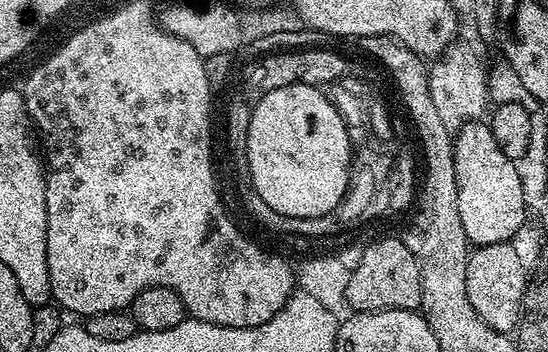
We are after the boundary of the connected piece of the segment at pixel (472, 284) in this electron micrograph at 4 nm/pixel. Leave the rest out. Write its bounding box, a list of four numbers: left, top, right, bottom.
[467,243,527,332]

